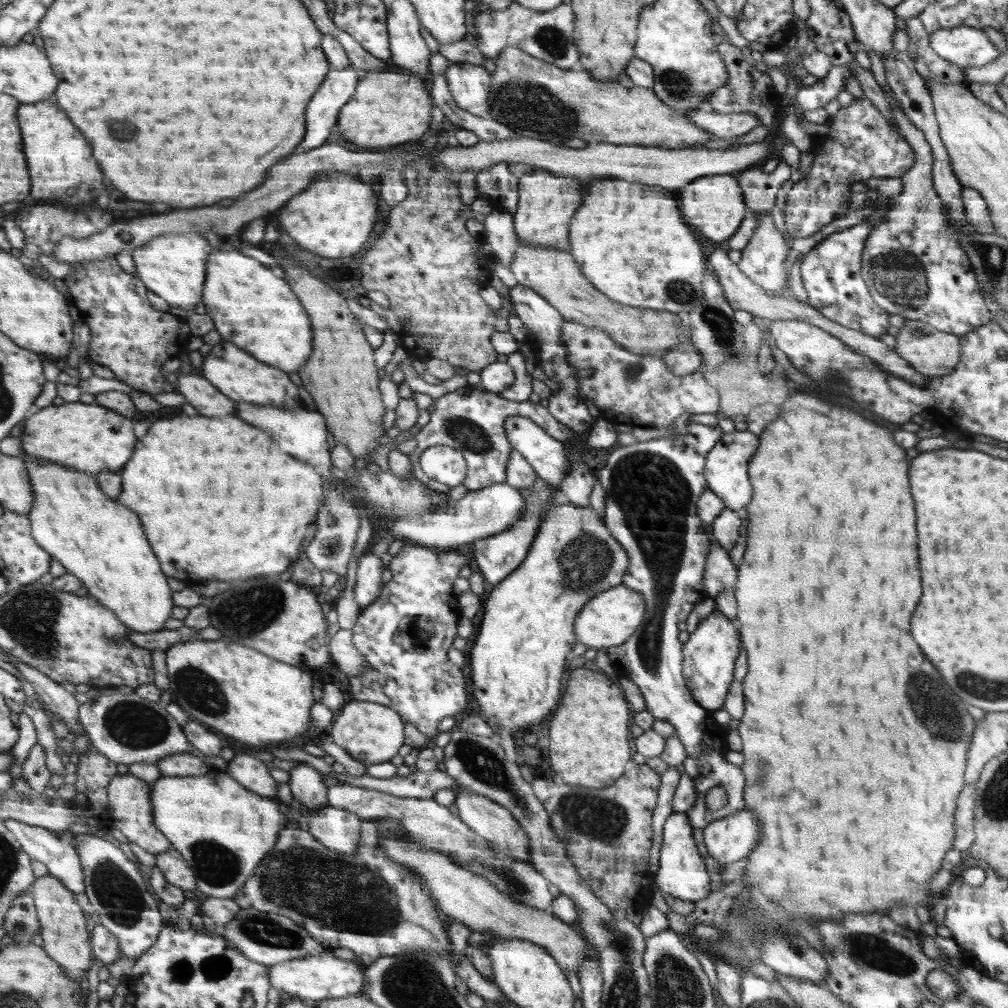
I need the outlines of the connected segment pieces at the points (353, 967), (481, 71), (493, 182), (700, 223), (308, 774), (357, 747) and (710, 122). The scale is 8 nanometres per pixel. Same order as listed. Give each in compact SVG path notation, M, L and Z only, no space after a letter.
M332 952L296 959L269 967L272 988L280 991L283 997L298 997L307 1002L324 1000L324 998L343 999L356 996L366 986L365 967L358 962L343 960Z
M451 62L445 71L448 91L456 104L479 116L490 116L492 106L488 101L492 76L482 65Z
M497 162L476 174L477 194L485 196L492 209L514 214L517 210L519 180L508 168L508 162Z
M719 174L700 177L690 181L682 190L680 202L684 204L684 216L696 226L705 237L716 243L723 243L726 238L733 236L744 221L745 198L742 198L742 186L735 174Z
M298 763L290 770L290 782L293 800L304 809L318 810L326 804L326 784L318 769L307 763Z
M354 700L336 712L332 724L331 740L340 746L352 759L366 767L390 761L404 746L404 721L398 712L380 703Z
M692 109L686 114L700 128L712 134L712 138L734 138L743 136L760 125L758 118L750 112L720 114L707 109Z

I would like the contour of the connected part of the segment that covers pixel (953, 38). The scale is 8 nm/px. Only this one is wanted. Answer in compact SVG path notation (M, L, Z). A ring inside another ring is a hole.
M960 25L929 34L932 50L960 67L982 66L999 58L1000 51L981 29Z

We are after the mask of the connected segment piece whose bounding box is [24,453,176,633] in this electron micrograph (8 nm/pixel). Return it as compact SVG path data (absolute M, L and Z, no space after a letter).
M28 453L24 454L24 459L31 466L31 487L36 493L36 504L28 514L36 540L64 563L70 573L79 576L89 586L90 594L116 611L129 627L142 633L166 629L166 622L176 610L175 592L168 584L167 573L148 538L140 514L120 504L117 498L108 496L101 488L99 475L90 475Z

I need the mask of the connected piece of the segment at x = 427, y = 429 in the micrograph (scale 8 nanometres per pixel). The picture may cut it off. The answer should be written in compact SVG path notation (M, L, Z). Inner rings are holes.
M467 384L458 388L457 391L433 399L433 404L434 411L430 414L430 421L415 436L416 449L409 454L409 458L412 462L413 475L417 480L430 489L436 489L441 493L448 493L451 487L424 474L419 464L422 451L431 446L450 446L462 452L467 462L467 478L465 481L467 490L479 491L491 487L492 484L505 483L508 462L511 460L512 450L514 449L506 432L506 422L511 416L528 417L542 427L546 433L565 445L572 445L572 442L574 442L574 431L556 420L556 417L550 416L551 411L546 407L545 402L534 398L526 400L526 402L514 402L500 397L498 393L472 389L471 385Z

